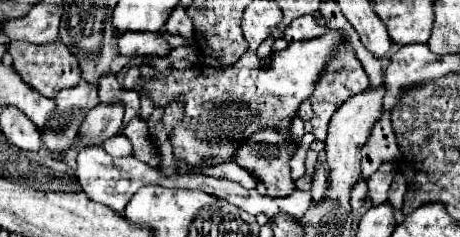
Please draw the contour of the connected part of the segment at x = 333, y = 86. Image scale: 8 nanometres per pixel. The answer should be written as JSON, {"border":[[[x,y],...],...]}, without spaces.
{"border":[[[343,44],[337,52],[335,58],[329,62],[323,78],[319,80],[319,86],[315,88],[311,102],[313,102],[313,118],[311,118],[311,126],[313,126],[313,134],[317,140],[325,140],[327,138],[327,128],[329,128],[329,120],[333,116],[333,112],[353,94],[363,92],[369,86],[369,78],[361,66],[361,62],[355,58],[355,52],[351,50],[349,44]]]}

